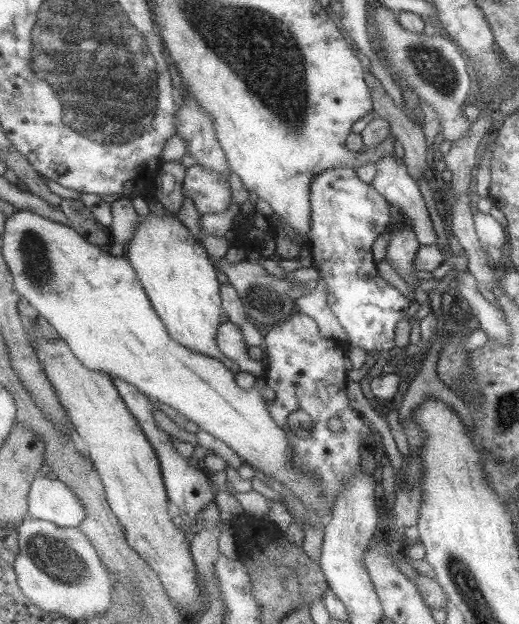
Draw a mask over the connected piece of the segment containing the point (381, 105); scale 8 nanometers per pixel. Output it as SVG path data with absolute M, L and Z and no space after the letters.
M368 69L364 70L363 75L370 91L372 111L389 122L390 134L404 149L402 163L405 164L408 175L415 180L426 176L426 181L430 181L433 158L427 153L421 127L393 104L379 80Z

